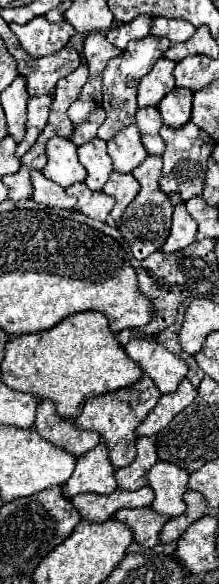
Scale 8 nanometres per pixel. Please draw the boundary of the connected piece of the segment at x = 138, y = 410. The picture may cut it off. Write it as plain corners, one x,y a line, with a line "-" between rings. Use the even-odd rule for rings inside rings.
143,375
137,383
133,383
129,387
123,387
123,389
111,391
109,395
105,393
105,395
99,395
95,399
85,401
81,415
75,417
75,425
79,429
99,433
101,441
107,445
109,459
115,469
127,467
135,457
135,439
137,439
135,427
147,417
147,413
155,407
159,397
161,397
161,393
155,387
155,383
147,375

